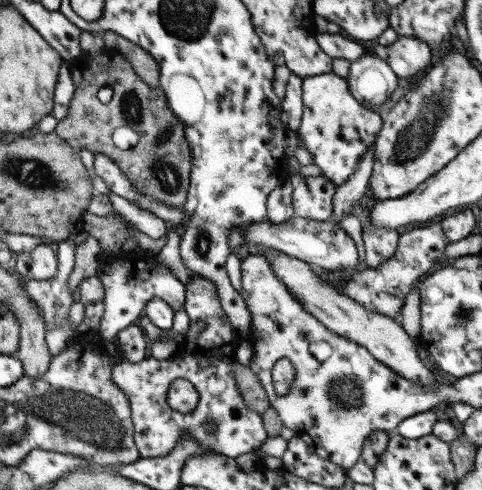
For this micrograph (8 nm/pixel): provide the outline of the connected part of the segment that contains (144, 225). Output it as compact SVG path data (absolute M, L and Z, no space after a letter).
M110 191L107 194L113 204L115 212L125 216L125 219L132 222L138 230L150 236L150 238L160 238L167 234L168 225L160 220L155 214L132 204L129 200L118 196Z

